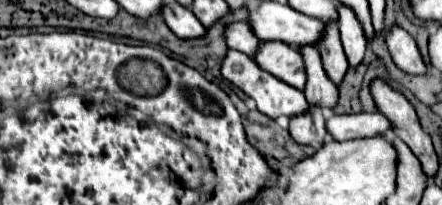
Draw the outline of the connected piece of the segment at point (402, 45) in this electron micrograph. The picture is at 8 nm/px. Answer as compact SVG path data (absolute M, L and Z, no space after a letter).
M392 27L388 31L388 37L386 37L386 43L388 43L388 49L390 49L390 55L394 59L394 63L404 71L404 73L410 73L410 75L418 75L418 73L426 73L426 63L416 47L416 41L400 27Z

